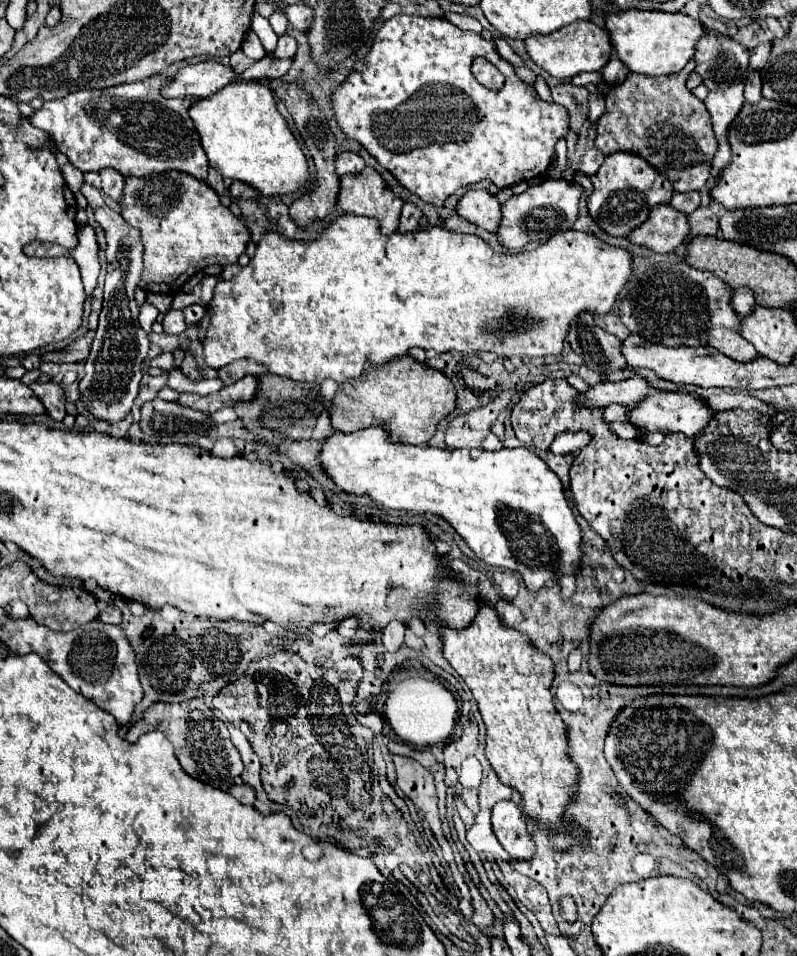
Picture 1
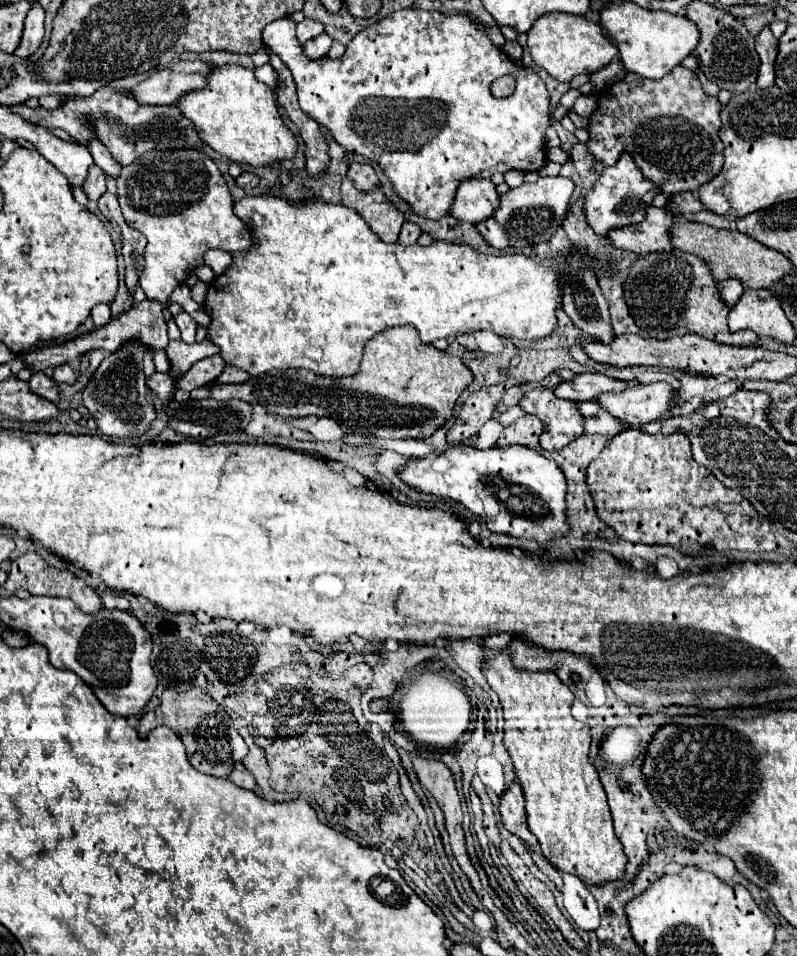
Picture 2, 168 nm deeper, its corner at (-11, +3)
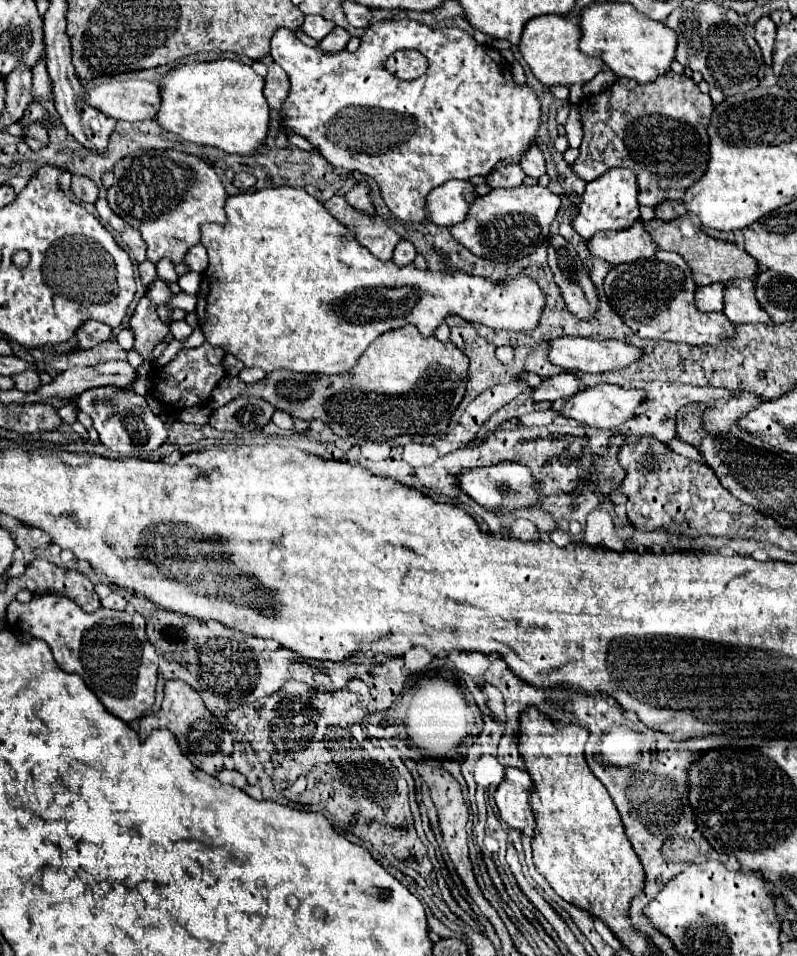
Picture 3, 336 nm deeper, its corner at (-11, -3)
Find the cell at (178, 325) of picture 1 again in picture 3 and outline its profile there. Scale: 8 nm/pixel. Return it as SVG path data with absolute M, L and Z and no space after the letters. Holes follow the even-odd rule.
M172 321L172 323L170 323L170 333L174 335L174 339L184 341L184 339L190 337L192 327L190 327L186 321Z

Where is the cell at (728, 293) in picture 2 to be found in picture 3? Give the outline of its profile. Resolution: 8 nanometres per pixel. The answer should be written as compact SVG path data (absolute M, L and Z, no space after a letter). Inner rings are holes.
M712 283L706 287L698 287L696 293L696 307L700 311L722 311L724 309L724 283Z

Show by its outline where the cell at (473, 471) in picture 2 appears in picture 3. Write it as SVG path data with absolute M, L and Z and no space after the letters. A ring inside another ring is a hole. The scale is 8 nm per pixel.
M500 461L488 467L462 469L454 479L462 493L496 515L506 515L522 507L534 507L540 501L540 481L530 473L530 469L526 469L526 465L518 461Z

